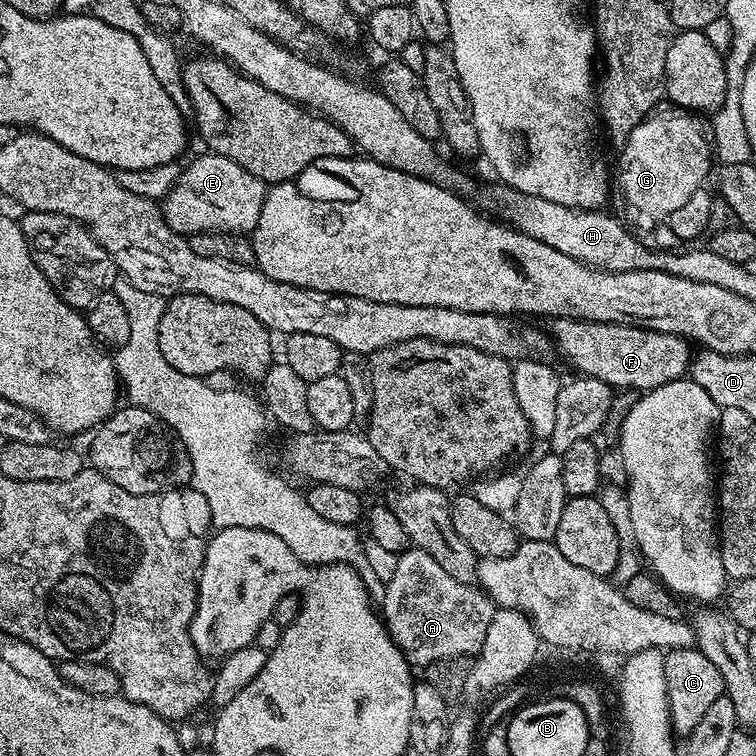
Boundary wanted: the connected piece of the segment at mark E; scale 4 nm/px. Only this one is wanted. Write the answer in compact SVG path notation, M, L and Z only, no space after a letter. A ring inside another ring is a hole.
M203 154L180 173L178 182L162 201L164 221L181 234L194 232L239 232L248 234L262 214L266 185L242 170L238 162L215 154Z

